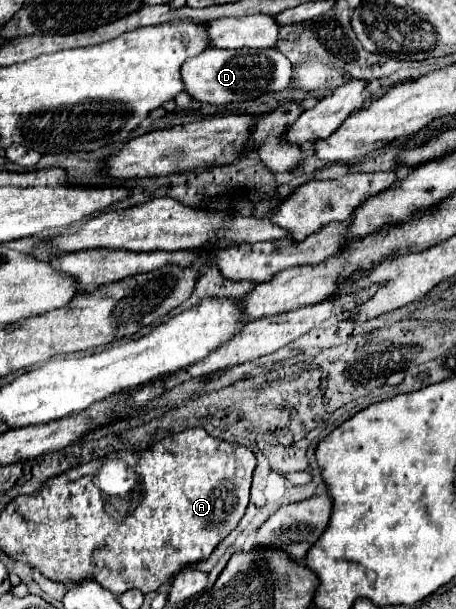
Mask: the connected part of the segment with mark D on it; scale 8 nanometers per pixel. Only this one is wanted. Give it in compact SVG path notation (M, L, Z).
M208 48L198 56L188 58L182 68L184 90L198 102L222 106L230 102L244 102L258 98L264 92L282 90L292 78L290 60L276 48L238 48L238 50L220 50Z

